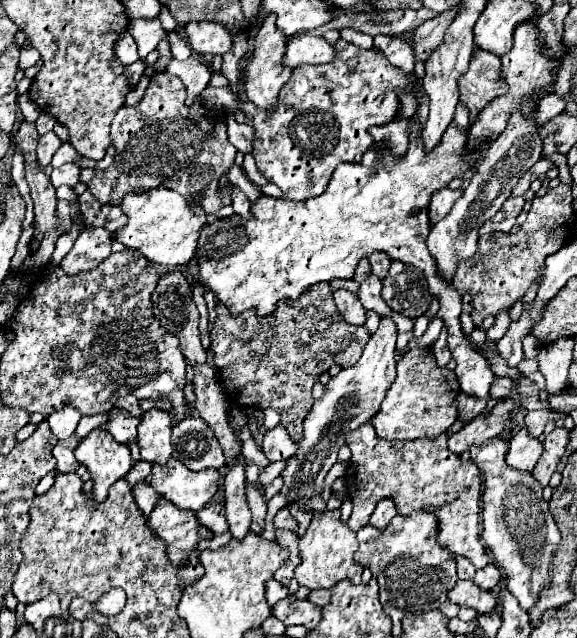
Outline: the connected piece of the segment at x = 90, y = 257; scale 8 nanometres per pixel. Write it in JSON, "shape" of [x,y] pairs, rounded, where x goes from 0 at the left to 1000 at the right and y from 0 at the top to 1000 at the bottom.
{"shape":[[[147,354],[123,395],[106,408],[106,420],[116,429],[137,429],[172,417],[192,398],[192,379],[192,364]]]}

